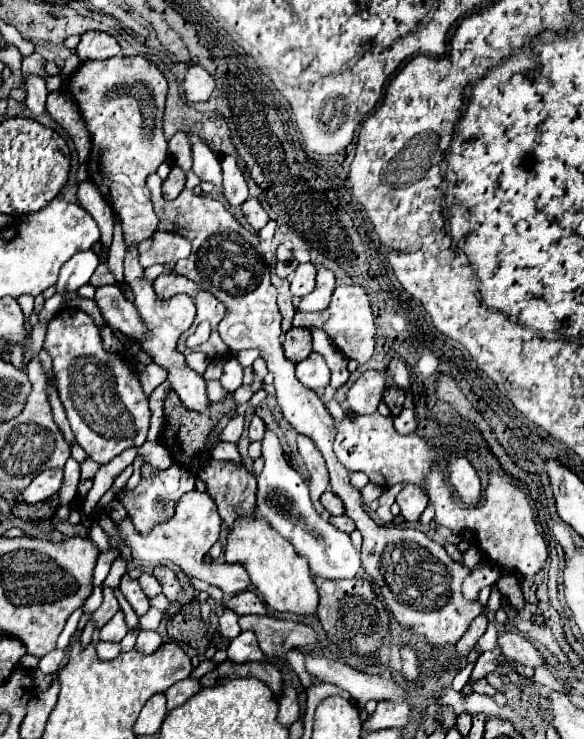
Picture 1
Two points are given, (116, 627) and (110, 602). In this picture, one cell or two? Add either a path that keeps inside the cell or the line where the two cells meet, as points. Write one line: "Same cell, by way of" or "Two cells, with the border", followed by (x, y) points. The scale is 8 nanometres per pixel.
Two cells, with the border (100, 629), (120, 609)

